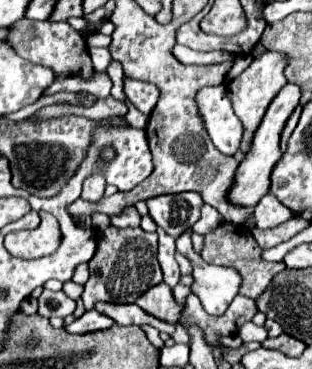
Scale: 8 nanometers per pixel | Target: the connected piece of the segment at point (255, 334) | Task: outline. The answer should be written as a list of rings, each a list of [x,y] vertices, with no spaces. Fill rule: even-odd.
[[[245,323],[241,329],[239,329],[239,333],[237,333],[243,341],[259,341],[259,343],[263,343],[265,339],[267,339],[267,331],[263,329],[263,327],[257,327],[255,323]]]

